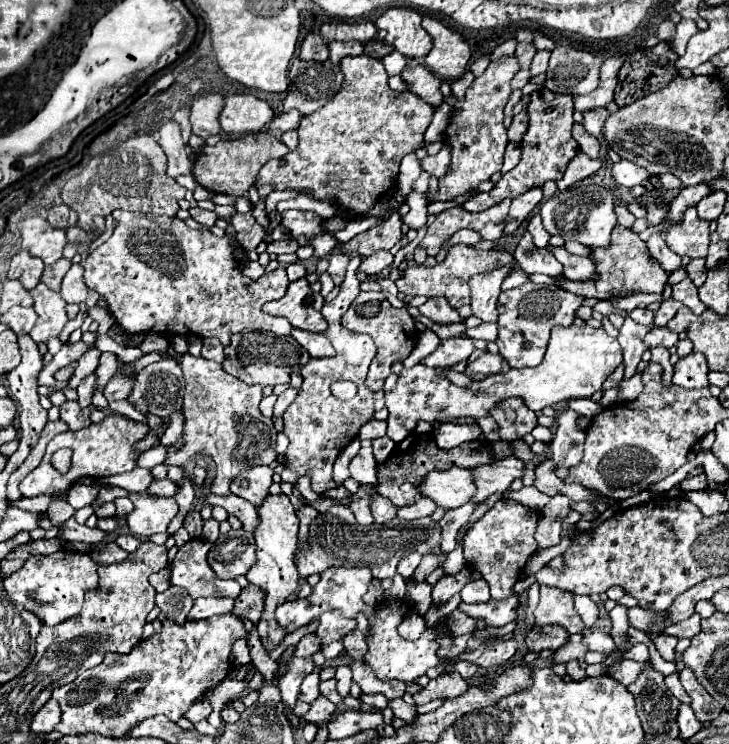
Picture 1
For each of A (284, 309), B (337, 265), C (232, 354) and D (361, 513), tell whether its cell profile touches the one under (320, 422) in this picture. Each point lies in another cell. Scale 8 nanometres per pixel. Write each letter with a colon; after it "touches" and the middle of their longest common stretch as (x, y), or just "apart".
A: touches (323, 318)
B: touches (346, 270)
C: touches (304, 364)
D: apart

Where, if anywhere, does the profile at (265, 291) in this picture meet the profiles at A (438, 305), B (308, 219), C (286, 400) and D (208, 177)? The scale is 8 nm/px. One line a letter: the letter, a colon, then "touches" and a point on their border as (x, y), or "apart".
A: apart
B: apart
C: apart
D: apart

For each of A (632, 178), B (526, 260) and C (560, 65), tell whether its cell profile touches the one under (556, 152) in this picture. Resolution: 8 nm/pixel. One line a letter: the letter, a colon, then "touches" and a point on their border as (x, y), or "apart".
A: apart
B: apart
C: touches (558, 93)

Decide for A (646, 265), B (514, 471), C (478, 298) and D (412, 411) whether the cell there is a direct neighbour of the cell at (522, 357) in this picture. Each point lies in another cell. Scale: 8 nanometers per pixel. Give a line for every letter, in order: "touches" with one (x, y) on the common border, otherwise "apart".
A: touches (570, 291)
B: apart
C: touches (497, 307)
D: touches (546, 348)

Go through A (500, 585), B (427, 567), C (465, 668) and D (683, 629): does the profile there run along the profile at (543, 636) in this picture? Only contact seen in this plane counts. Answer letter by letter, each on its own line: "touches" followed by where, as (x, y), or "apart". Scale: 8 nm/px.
A: apart
B: apart
C: apart
D: apart

